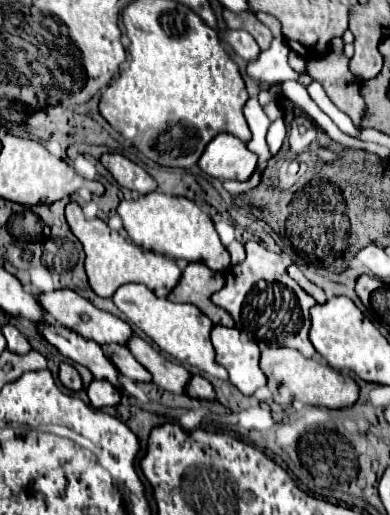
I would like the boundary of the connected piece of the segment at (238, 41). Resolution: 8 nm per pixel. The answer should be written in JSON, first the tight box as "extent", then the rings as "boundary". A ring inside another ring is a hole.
{"extent":[223,31,261,61],"boundary":[[[227,31],[223,35],[223,39],[237,51],[237,55],[241,55],[245,61],[255,61],[261,53],[261,47],[257,45],[257,41],[245,33],[245,31]]]}

